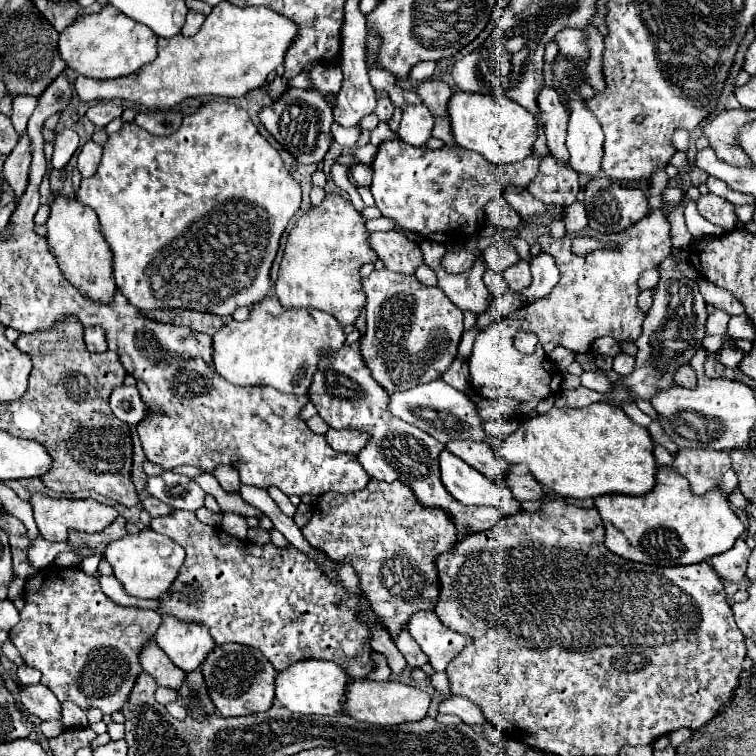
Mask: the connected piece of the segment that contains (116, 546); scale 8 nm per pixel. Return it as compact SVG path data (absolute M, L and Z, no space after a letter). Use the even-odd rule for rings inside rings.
M142 530L140 534L128 534L120 540L110 542L106 546L104 558L110 562L114 576L124 584L130 596L160 598L178 576L178 570L184 562L184 550L174 540L154 530Z

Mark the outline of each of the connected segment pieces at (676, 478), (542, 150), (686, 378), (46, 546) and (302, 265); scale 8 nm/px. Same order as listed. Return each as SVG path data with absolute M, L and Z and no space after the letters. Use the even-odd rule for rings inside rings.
M658 468L656 486L644 496L610 494L598 496L594 504L606 528L604 546L612 550L612 554L640 564L698 564L714 554L730 550L744 532L744 524L718 490L710 490L704 496L690 494L686 478L682 478L674 468Z
M542 122L538 124L538 138L536 138L536 142L534 142L534 152L536 152L540 158L544 158L546 154L550 154L548 146L546 146L546 136L544 136L544 132L542 132Z
M682 364L678 368L678 372L674 374L674 382L678 386L684 386L684 388L694 388L696 386L696 372L690 364Z
M36 538L36 542L30 544L30 564L36 566L36 568L46 568L54 562L54 558L60 554L60 552L68 552L70 544L50 544L46 542L44 538Z
M326 194L320 206L314 206L306 216L300 216L288 236L278 280L274 284L280 304L286 308L316 308L332 314L344 326L354 324L366 298L360 288L358 270L364 262L378 260L378 254L374 254L368 240L370 232L364 224L366 220L352 202L338 194Z

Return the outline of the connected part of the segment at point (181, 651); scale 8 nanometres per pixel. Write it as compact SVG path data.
M170 614L162 616L162 624L158 626L154 638L170 660L184 672L198 668L208 652L216 646L206 626L198 622L182 622Z

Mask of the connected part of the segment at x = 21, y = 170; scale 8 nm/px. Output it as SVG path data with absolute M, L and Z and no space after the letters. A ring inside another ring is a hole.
M24 134L20 140L18 140L18 146L12 150L12 154L6 158L4 162L4 180L12 186L16 198L16 208L18 208L18 200L20 196L24 194L26 190L26 184L28 184L28 174L30 174L30 158L32 158L32 152L30 152L30 140L28 136Z

